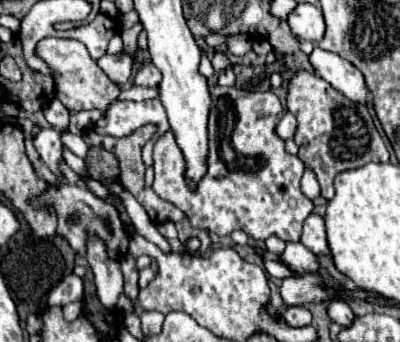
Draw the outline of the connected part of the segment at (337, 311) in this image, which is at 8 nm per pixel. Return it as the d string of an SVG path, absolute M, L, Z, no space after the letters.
M333 300L333 302L329 302L327 314L329 314L331 322L337 322L337 324L341 324L341 326L351 326L351 322L353 322L353 318L355 318L355 316L353 316L353 310L351 310L349 304L343 302L343 300Z

